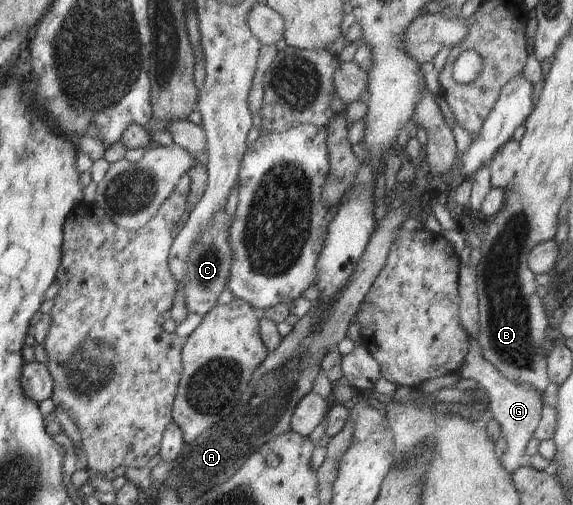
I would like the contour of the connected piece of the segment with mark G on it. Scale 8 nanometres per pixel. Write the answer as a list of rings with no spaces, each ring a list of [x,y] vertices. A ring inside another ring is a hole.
[[[475,339],[469,342],[468,354],[466,354],[466,358],[464,358],[464,362],[462,362],[462,366],[460,366],[456,374],[459,378],[472,378],[472,380],[476,380],[480,389],[487,392],[489,396],[489,418],[496,420],[501,428],[500,464],[502,464],[502,468],[508,474],[516,472],[518,468],[525,465],[524,454],[526,446],[533,438],[534,431],[538,428],[540,414],[544,406],[542,404],[542,396],[536,390],[527,390],[515,385],[513,382],[508,382],[504,376],[500,376],[500,372],[488,360],[484,360],[480,344]],[[501,447],[504,447],[504,452],[500,452]]]

